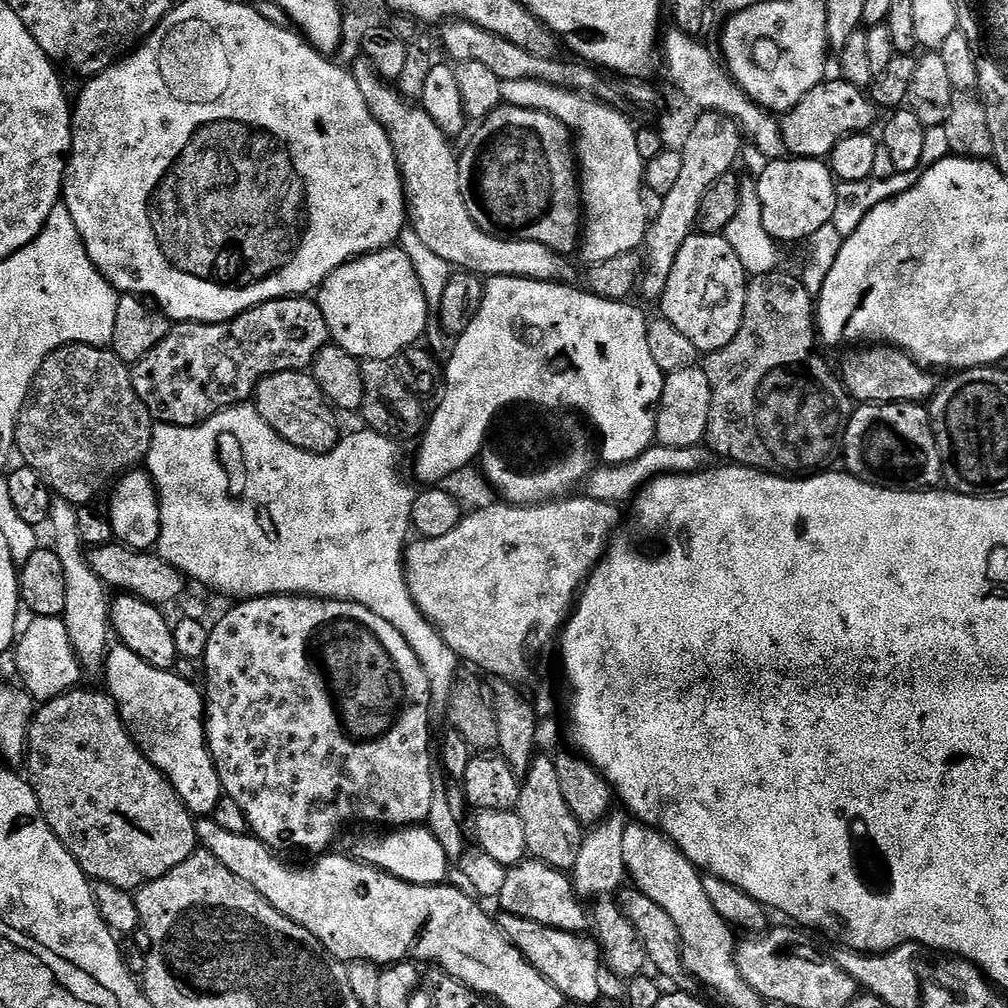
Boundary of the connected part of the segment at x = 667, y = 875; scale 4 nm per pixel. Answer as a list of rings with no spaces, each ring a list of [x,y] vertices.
[[[639,822],[629,823],[622,834],[622,858],[626,858],[628,876],[635,887],[653,899],[658,906],[670,914],[677,924],[680,940],[686,940],[686,954],[683,956],[686,972],[696,982],[704,985],[708,976],[704,972],[739,972],[736,952],[730,952],[730,937],[734,935],[730,926],[722,926],[723,918],[714,916],[714,906],[706,898],[704,879],[696,865],[691,864],[678,850],[673,840],[658,828],[650,828]]]

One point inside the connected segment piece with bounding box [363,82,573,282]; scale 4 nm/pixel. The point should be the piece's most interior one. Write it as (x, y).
(430, 168)

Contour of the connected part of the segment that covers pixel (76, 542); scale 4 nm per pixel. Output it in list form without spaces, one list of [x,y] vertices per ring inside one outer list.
[[[59,498],[51,501],[49,528],[52,528],[54,543],[52,549],[60,558],[66,588],[66,606],[62,615],[64,625],[70,637],[72,649],[76,652],[81,667],[88,675],[101,673],[107,658],[110,642],[109,605],[107,587],[101,582],[93,568],[88,564],[86,546],[81,542],[75,505]]]

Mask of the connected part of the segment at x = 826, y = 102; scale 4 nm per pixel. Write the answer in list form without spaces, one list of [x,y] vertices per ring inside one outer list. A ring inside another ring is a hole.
[[[843,78],[825,79],[824,83],[814,86],[798,106],[783,113],[780,129],[785,149],[793,157],[806,160],[824,160],[832,155],[834,146],[842,142],[852,132],[868,132],[876,120],[876,108],[867,100],[865,93]]]

